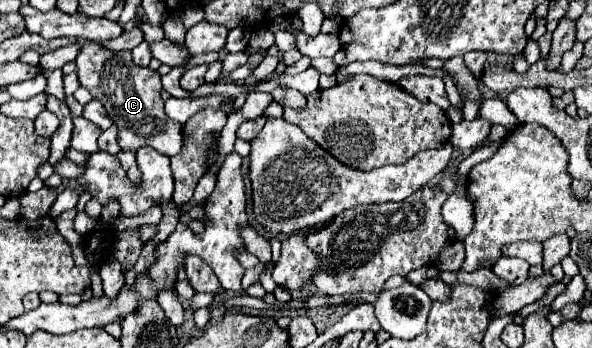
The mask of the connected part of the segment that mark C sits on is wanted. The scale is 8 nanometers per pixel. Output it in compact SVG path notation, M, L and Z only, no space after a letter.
M85 41L81 45L81 51L75 59L77 63L77 75L81 85L93 95L93 99L99 99L103 103L103 107L107 109L109 117L113 119L113 123L119 127L119 147L123 151L137 151L141 147L153 147L159 153L173 157L179 153L181 145L183 145L183 137L181 137L181 123L171 121L165 111L163 111L163 99L159 97L161 93L161 75L157 71L151 71L149 67L139 67L133 63L131 59L131 51L111 51L105 49L93 41Z

